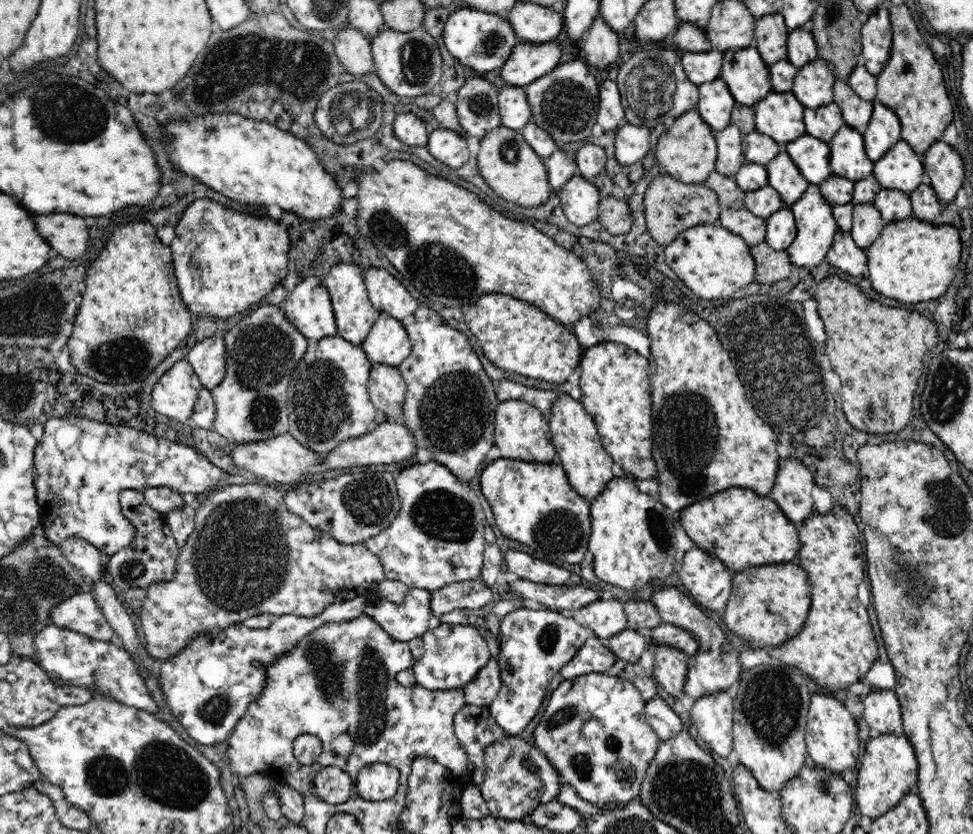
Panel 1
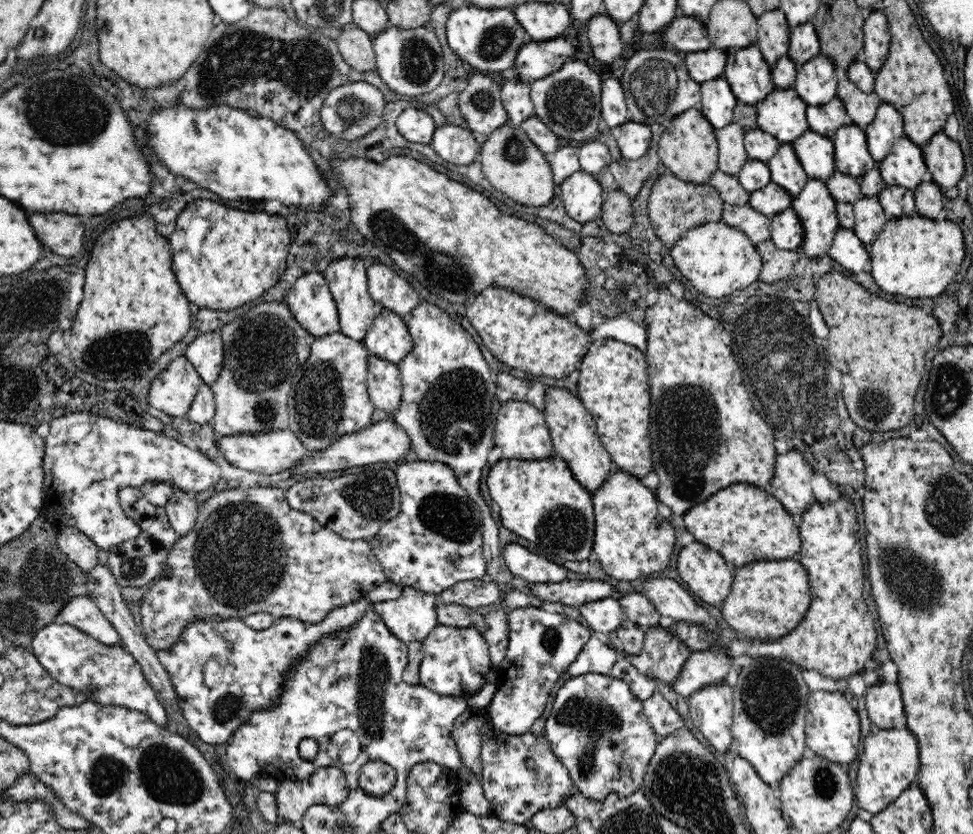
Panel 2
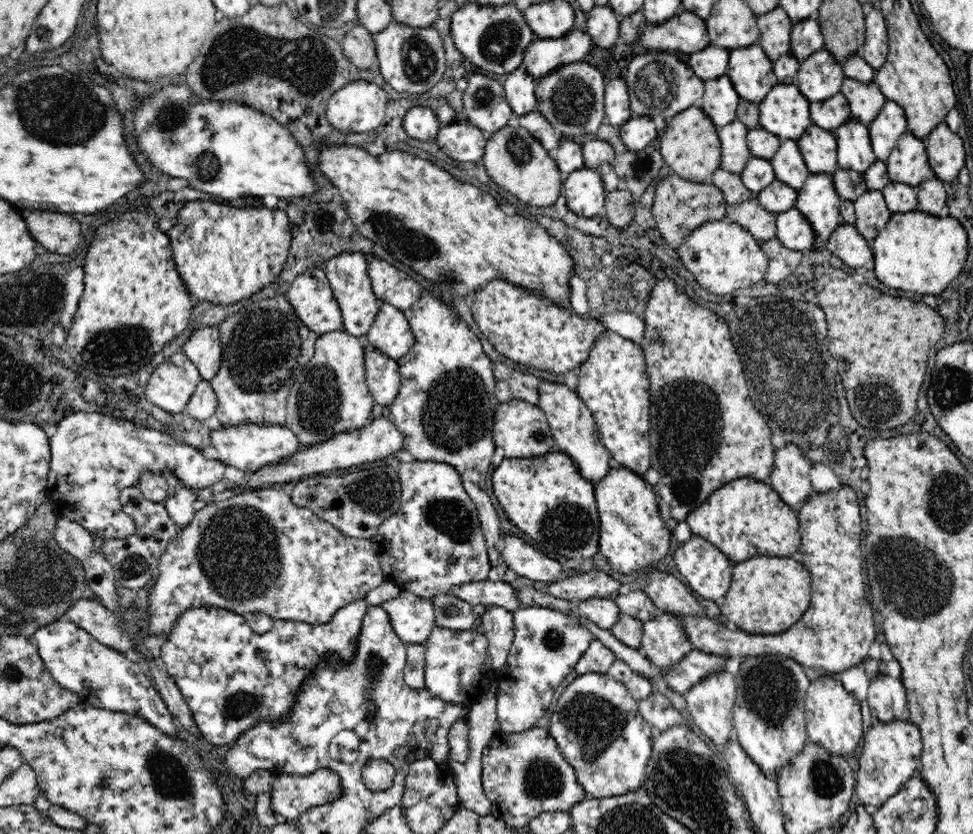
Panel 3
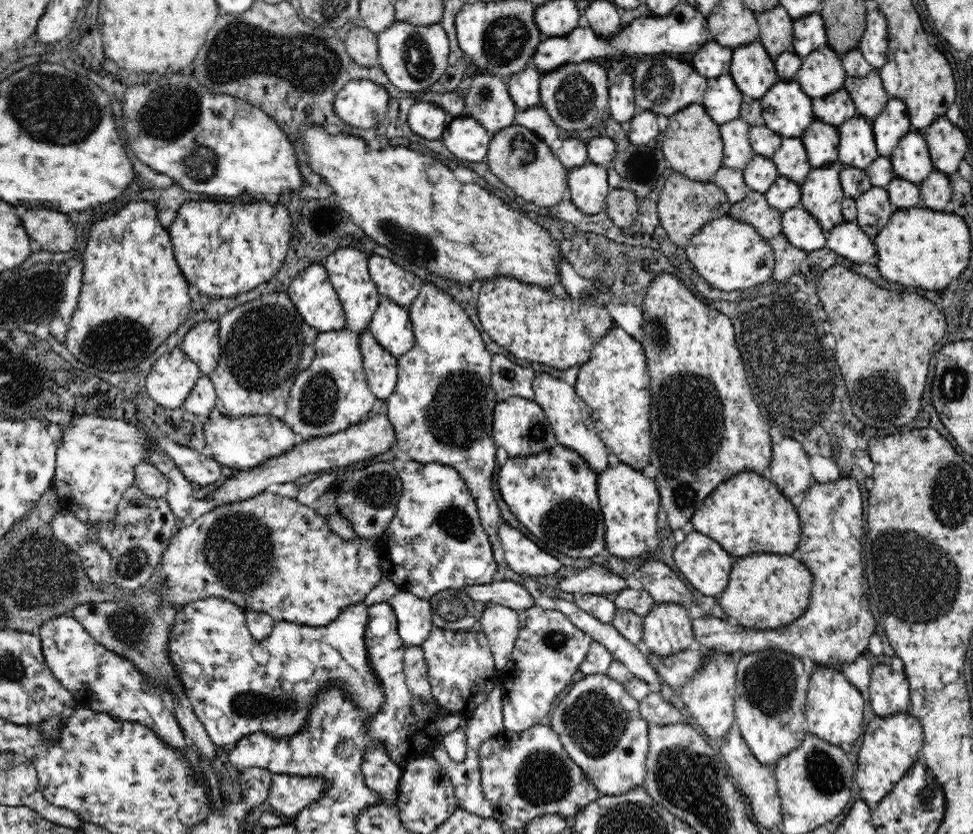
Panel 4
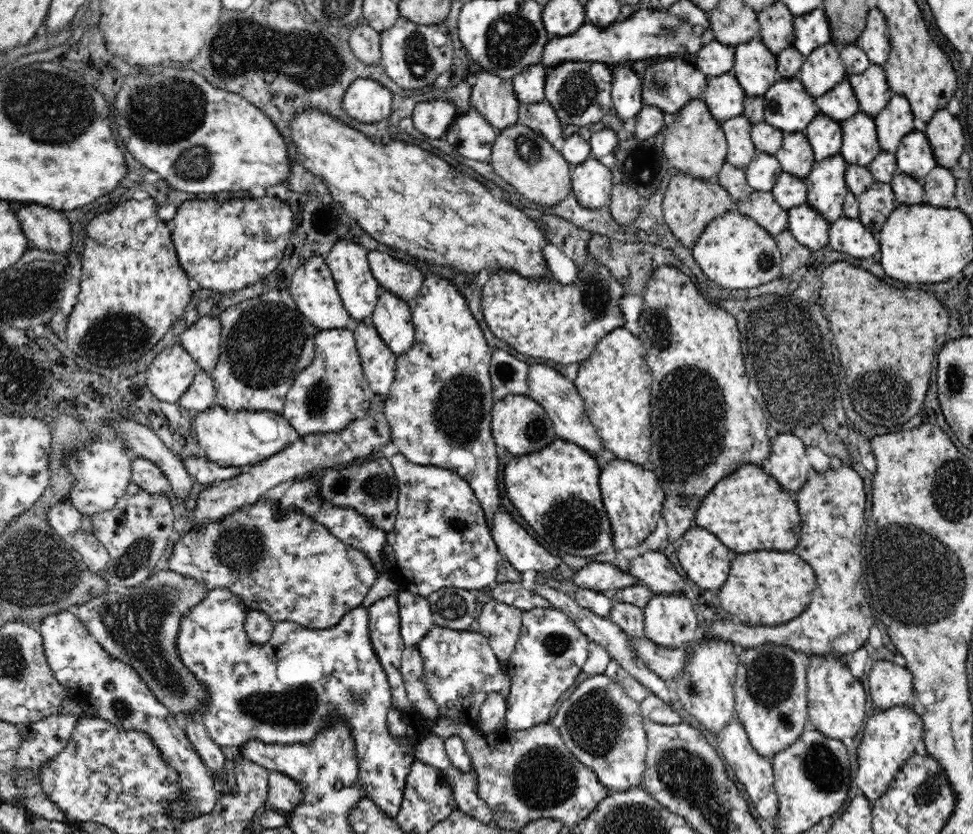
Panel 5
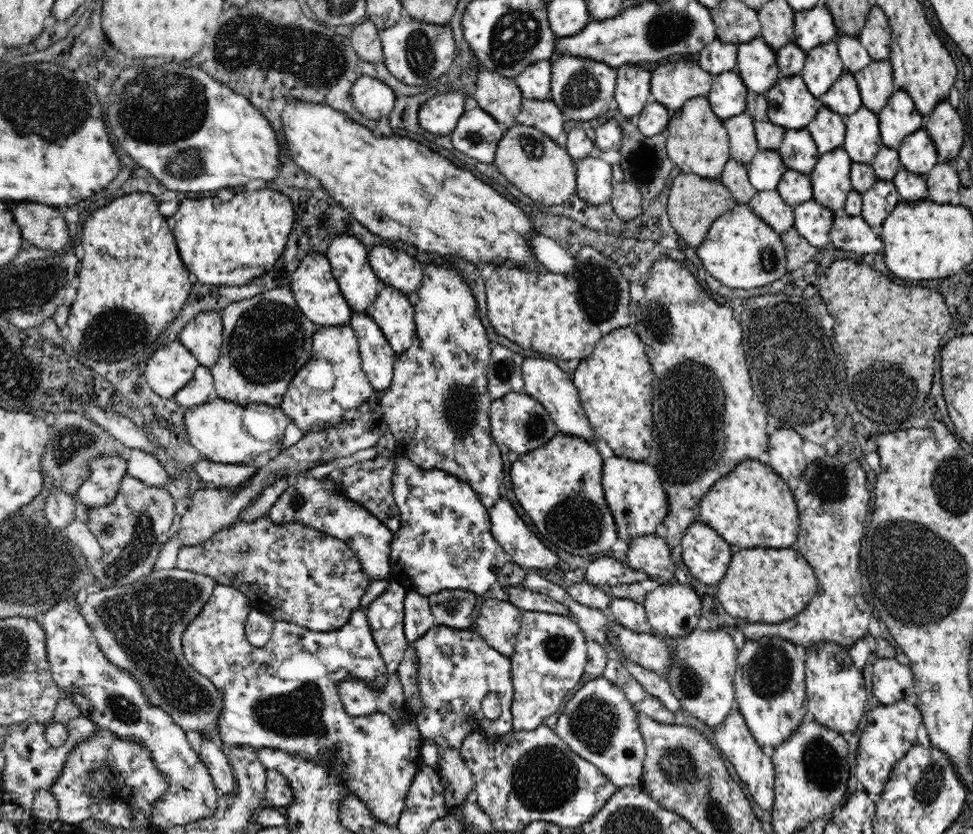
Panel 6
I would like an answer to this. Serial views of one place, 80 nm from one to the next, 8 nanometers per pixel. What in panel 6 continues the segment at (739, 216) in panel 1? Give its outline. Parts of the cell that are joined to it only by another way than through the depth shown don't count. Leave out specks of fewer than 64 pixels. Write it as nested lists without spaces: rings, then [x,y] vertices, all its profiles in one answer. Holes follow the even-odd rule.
[[[776,189],[756,191],[756,194],[753,194],[752,198],[745,204],[750,207],[750,211],[758,215],[766,225],[779,235],[793,227],[793,207],[784,203]]]

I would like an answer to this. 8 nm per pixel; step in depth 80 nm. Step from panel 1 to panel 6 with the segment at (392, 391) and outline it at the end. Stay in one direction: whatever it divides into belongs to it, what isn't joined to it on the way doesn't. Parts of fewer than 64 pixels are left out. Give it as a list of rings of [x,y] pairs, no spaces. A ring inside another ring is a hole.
[[[353,314],[350,327],[357,337],[365,376],[376,391],[386,391],[393,379],[398,354],[369,315]]]

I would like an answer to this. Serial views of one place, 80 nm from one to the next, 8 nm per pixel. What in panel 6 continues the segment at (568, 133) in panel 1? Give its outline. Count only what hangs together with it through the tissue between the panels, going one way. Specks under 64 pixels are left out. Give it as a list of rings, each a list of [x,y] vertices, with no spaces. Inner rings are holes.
[[[560,55],[551,63],[550,98],[562,116],[568,121],[593,123],[604,116],[614,105],[616,68],[605,62],[598,62],[572,55]]]

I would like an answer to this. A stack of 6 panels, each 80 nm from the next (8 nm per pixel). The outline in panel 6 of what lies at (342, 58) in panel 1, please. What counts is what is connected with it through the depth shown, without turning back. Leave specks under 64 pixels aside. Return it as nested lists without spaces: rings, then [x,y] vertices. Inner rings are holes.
[[[363,21],[353,28],[350,42],[354,45],[356,54],[366,62],[376,63],[383,60],[383,48],[379,31],[372,21]]]

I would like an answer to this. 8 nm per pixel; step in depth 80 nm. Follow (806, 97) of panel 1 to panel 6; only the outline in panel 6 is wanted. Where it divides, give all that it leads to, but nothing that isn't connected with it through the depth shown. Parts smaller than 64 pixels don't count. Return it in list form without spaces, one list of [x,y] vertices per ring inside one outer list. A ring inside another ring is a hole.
[[[835,39],[806,53],[801,75],[807,89],[818,98],[830,90],[844,71]]]

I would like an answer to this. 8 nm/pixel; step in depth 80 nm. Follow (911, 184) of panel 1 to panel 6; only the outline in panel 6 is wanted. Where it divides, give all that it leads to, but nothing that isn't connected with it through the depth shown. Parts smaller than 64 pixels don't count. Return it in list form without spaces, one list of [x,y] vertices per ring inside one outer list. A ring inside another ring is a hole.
[[[921,128],[906,136],[897,151],[902,168],[910,173],[926,175],[939,163],[928,131]]]

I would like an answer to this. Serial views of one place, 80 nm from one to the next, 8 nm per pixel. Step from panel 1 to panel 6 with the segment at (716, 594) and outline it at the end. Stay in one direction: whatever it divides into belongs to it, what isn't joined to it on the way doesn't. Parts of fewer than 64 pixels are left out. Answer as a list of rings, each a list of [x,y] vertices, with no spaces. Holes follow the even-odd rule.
[[[692,523],[683,534],[681,560],[700,583],[718,585],[728,570],[732,548],[710,526]]]

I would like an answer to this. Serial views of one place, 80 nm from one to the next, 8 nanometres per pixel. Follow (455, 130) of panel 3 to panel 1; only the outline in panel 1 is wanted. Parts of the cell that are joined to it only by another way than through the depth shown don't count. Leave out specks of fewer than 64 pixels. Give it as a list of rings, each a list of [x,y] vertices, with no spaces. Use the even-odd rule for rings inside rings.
[[[440,128],[431,131],[425,146],[438,162],[451,168],[460,168],[470,158],[466,140],[452,130]]]

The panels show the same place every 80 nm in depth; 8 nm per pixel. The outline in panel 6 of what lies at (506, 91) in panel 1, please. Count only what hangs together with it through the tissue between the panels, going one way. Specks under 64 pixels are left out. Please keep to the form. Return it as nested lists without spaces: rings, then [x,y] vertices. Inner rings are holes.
[[[550,60],[535,62],[514,77],[522,98],[534,100],[550,98],[551,63]]]

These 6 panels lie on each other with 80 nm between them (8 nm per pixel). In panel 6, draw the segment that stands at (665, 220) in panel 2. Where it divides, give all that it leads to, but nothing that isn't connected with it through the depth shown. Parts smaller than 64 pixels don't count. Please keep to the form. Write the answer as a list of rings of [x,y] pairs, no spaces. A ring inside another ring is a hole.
[[[680,172],[672,180],[666,202],[666,213],[668,213],[670,225],[674,227],[678,236],[688,246],[696,248],[706,238],[710,225],[722,214],[732,210],[735,205],[736,200],[733,198],[732,193],[720,180],[702,178],[694,173]]]

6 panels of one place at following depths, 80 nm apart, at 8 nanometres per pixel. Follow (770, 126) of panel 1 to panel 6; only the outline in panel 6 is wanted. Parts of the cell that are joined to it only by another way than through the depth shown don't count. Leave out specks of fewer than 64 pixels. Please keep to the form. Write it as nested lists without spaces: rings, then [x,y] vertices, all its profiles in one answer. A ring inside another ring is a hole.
[[[801,74],[780,76],[764,97],[769,103],[767,120],[788,130],[806,129],[822,107],[807,89]]]

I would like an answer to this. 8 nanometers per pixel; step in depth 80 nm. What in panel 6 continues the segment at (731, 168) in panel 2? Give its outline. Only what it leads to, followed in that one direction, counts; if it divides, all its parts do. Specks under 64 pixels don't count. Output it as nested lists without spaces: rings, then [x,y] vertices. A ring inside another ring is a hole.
[[[747,112],[723,121],[729,136],[730,159],[748,164],[759,151],[754,132],[754,121]]]

